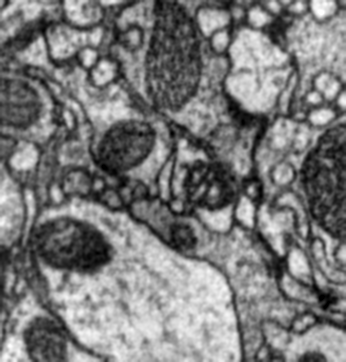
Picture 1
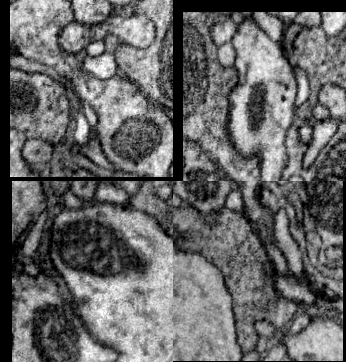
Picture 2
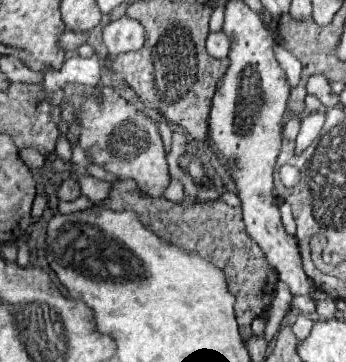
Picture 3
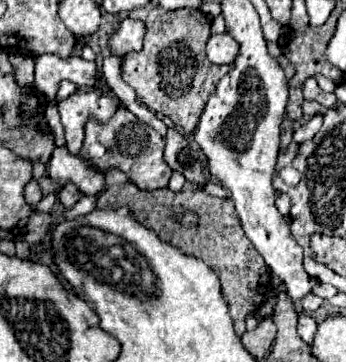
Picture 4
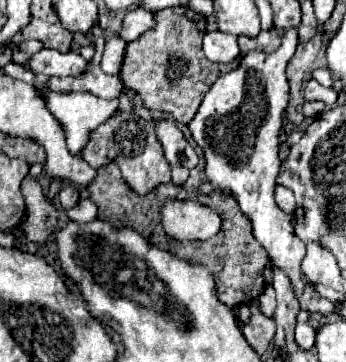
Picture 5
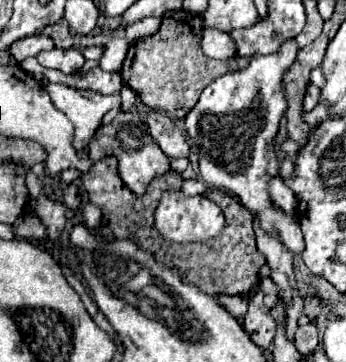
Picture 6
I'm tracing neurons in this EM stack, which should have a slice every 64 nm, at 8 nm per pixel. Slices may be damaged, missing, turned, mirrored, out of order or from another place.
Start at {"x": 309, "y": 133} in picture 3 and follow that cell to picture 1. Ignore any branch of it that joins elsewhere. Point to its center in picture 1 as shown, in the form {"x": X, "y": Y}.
{"x": 322, "y": 116}

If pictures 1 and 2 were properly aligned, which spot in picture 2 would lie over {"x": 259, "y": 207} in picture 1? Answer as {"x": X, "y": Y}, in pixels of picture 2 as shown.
{"x": 255, "y": 205}

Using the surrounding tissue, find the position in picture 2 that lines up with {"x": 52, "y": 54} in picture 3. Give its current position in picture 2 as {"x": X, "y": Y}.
{"x": 62, "y": 49}

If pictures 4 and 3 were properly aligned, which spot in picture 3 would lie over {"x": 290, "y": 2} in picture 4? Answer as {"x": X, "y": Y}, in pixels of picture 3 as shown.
{"x": 293, "y": 0}

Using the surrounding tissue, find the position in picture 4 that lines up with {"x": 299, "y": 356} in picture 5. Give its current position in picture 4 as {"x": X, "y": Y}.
{"x": 302, "y": 353}

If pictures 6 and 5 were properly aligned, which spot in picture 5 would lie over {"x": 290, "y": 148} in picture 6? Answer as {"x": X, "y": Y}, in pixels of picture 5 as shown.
{"x": 287, "y": 142}

